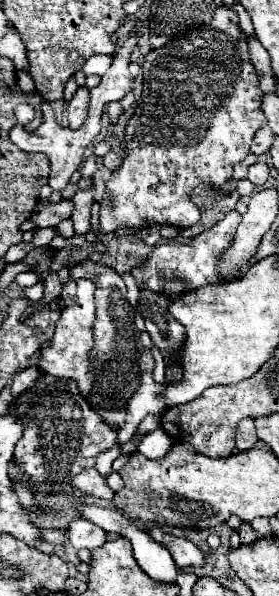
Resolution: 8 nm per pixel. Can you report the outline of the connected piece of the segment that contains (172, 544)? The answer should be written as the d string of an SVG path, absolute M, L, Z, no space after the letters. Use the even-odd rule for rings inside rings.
M162 527L150 529L150 535L152 535L152 539L156 539L160 545L164 545L170 551L170 555L174 557L174 563L178 567L182 567L182 569L186 569L186 567L204 567L204 563L206 563L204 553L192 541L188 541L186 537L170 535Z

